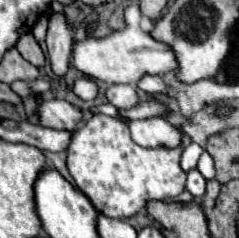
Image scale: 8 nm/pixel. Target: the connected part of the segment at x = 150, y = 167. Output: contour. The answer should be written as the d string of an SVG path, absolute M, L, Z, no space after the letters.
M95 114L89 122L85 122L83 126L79 126L73 134L73 140L67 148L67 168L69 174L73 176L77 188L91 200L91 204L105 216L111 218L129 218L133 214L137 214L139 210L145 208L145 204L149 200L171 200L175 196L179 196L185 190L185 172L179 166L181 160L181 152L185 150L185 146L189 146L191 138L181 132L181 144L177 148L143 148L137 146L131 136L129 136L129 128L123 120L119 118L111 118L105 114Z

